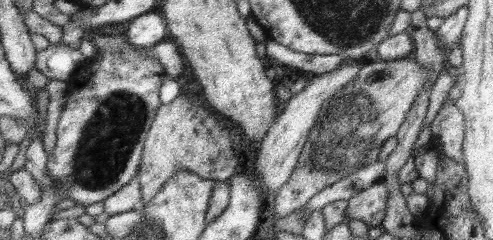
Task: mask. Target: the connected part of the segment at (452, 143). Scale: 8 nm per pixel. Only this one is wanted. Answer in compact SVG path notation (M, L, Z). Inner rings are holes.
M448 101L439 107L439 112L429 127L434 139L440 144L441 155L450 157L458 163L463 162L463 141L466 131L466 120L454 102Z

